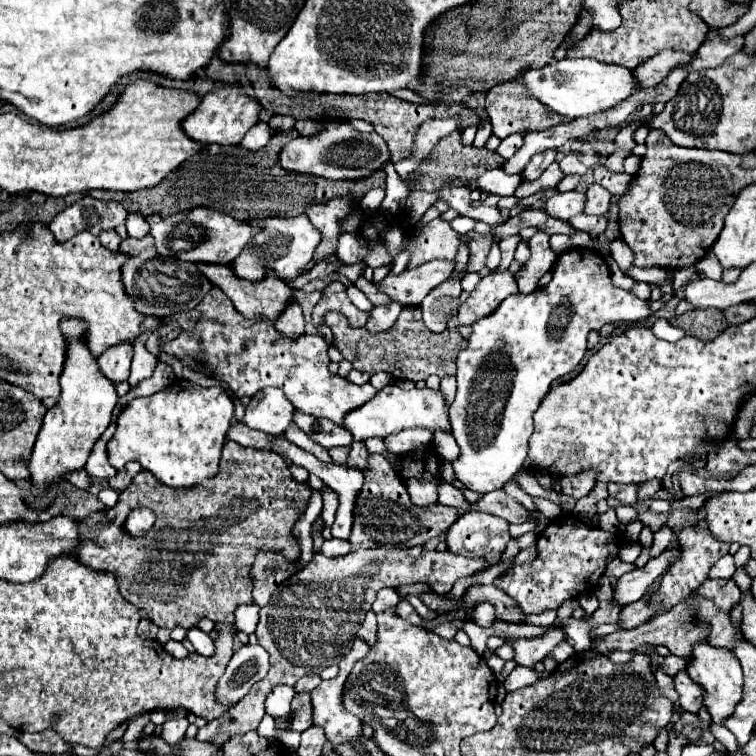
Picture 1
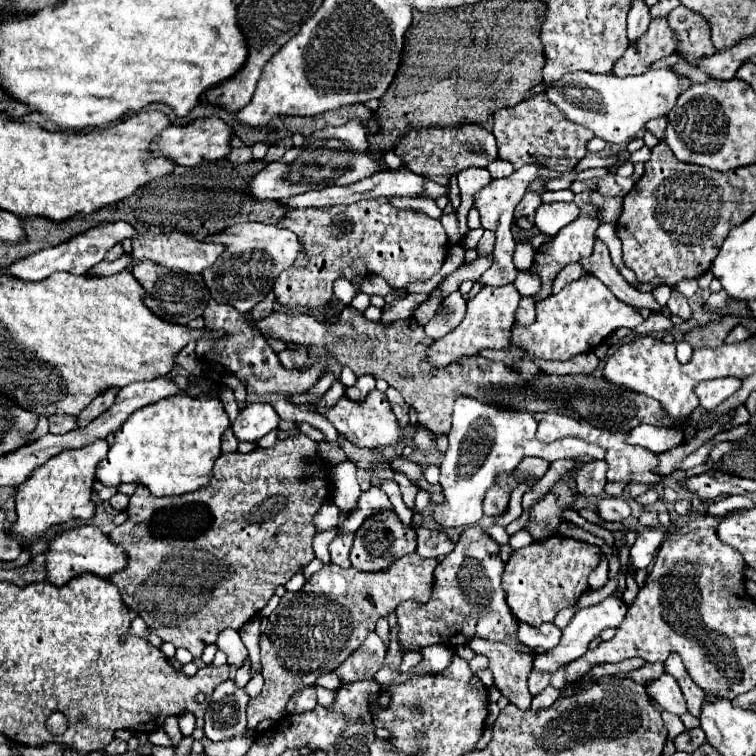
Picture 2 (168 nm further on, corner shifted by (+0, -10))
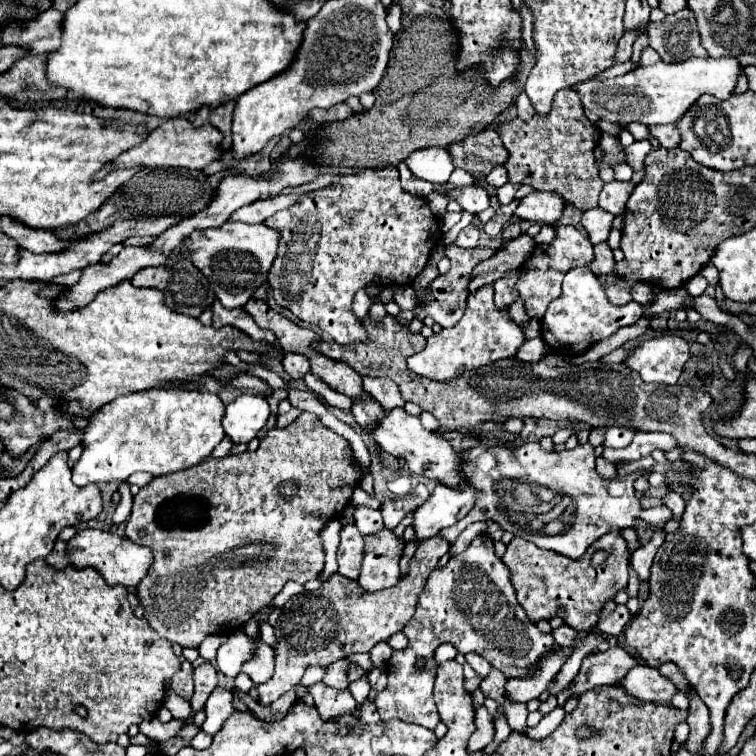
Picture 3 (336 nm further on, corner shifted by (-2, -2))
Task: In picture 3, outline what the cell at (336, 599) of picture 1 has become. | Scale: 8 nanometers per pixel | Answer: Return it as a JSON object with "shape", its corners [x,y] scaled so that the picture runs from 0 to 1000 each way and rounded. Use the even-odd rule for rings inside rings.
{"shape":[[[585,710],[563,713],[553,721],[553,729],[542,739],[540,761],[529,763],[526,771],[516,779],[484,782],[474,769],[455,766],[455,761],[442,758],[434,763],[429,776],[437,782],[437,792],[399,784],[389,787],[368,813],[362,827],[362,837],[376,837],[368,843],[368,853],[362,858],[362,893],[352,903],[344,903],[341,911],[341,933],[357,933],[378,914],[397,906],[402,888],[410,880],[426,880],[452,872],[463,864],[487,864],[497,851],[511,848],[519,837],[529,835],[537,827],[537,819],[548,813],[548,803],[553,798],[553,787],[558,784],[569,753],[577,750],[579,739],[595,726],[595,718]]]}

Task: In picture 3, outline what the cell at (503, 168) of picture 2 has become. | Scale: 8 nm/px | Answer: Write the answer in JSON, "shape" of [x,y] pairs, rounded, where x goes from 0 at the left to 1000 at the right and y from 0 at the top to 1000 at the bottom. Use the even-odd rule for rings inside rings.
{"shape":[[[659,218],[653,221],[646,231],[643,231],[643,242],[651,247],[664,247],[667,242],[672,242],[672,231],[669,231],[669,221]]]}

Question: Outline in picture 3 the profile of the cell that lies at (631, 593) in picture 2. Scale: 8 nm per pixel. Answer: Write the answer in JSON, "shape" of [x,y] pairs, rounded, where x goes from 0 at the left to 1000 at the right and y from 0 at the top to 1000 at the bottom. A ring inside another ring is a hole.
{"shape":[[[816,800],[812,810],[800,819],[794,819],[790,831],[800,839],[817,841],[836,817],[828,800]]]}

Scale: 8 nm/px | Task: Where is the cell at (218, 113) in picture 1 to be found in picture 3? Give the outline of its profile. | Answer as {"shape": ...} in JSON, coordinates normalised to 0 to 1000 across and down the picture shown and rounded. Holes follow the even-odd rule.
{"shape":[[[230,155],[230,157],[222,157],[217,160],[212,168],[206,168],[196,184],[190,189],[185,189],[183,194],[175,194],[172,200],[161,202],[159,208],[153,208],[153,213],[148,218],[143,218],[138,226],[132,226],[124,237],[132,237],[138,234],[146,221],[156,221],[156,218],[164,218],[164,221],[180,221],[180,218],[190,218],[196,224],[206,224],[206,221],[243,221],[243,224],[270,224],[272,218],[278,218],[280,213],[291,210],[296,205],[294,194],[294,179],[291,173],[272,163],[267,168],[257,168],[249,157],[243,155]]]}

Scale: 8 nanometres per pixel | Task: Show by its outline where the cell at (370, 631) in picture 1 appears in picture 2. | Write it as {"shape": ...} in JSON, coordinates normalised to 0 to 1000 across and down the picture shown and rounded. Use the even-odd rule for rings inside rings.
{"shape":[[[489,837],[474,861],[468,861],[455,877],[450,877],[450,882],[418,898],[415,906],[437,911],[437,914],[447,914],[458,903],[492,898],[495,890],[505,882],[508,866],[511,866],[508,851],[503,848],[497,837]]]}

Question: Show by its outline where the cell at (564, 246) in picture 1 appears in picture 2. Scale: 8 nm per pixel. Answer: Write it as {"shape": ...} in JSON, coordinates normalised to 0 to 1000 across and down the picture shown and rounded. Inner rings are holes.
{"shape":[[[765,287],[754,298],[749,298],[746,303],[741,303],[728,319],[722,319],[706,337],[706,348],[701,353],[701,361],[712,364],[714,372],[717,372],[717,380],[714,380],[714,388],[704,390],[712,398],[717,396],[725,396],[730,388],[730,374],[735,369],[735,364],[741,361],[741,356],[746,356],[751,348],[759,348],[759,345],[767,345],[778,337],[783,337],[783,324],[786,324],[786,316],[788,316],[788,303],[791,303],[791,292],[788,287]]]}

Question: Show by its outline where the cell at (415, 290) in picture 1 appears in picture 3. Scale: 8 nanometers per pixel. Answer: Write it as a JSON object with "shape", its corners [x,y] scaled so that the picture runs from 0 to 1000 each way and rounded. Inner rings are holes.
{"shape":[[[688,311],[680,319],[672,319],[667,327],[661,327],[648,343],[632,348],[624,358],[624,366],[646,358],[672,358],[675,353],[688,353],[696,345],[696,337],[701,337],[706,327],[706,319],[701,311]]]}

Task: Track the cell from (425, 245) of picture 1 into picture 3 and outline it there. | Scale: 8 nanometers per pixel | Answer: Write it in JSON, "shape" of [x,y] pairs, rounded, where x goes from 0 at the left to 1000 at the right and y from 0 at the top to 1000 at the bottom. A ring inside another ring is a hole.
{"shape":[[[524,221],[476,224],[471,231],[458,231],[431,250],[421,250],[421,258],[405,261],[384,276],[368,279],[352,290],[352,295],[373,308],[368,337],[354,364],[365,401],[384,409],[394,422],[421,430],[450,456],[484,451],[484,438],[476,422],[471,422],[463,411],[468,388],[489,374],[500,374],[505,380],[513,374],[542,377],[566,348],[571,329],[577,329],[585,316],[582,298],[571,284],[566,266],[561,261],[542,258],[529,247]]]}

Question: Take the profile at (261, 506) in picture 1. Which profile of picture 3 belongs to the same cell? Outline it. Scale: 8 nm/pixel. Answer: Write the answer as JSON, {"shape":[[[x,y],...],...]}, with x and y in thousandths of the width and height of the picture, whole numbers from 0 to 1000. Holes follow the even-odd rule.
{"shape":[[[399,546],[389,560],[384,560],[376,567],[357,567],[352,578],[344,583],[344,591],[339,597],[323,597],[315,602],[299,602],[294,607],[278,604],[262,618],[251,618],[251,623],[241,623],[235,628],[220,628],[220,631],[206,631],[201,634],[193,644],[185,647],[183,655],[177,655],[177,671],[172,679],[172,687],[167,689],[165,708],[177,718],[194,722],[204,729],[204,745],[198,747],[193,763],[183,771],[180,787],[185,800],[190,803],[190,819],[196,827],[222,845],[225,851],[235,851],[241,856],[257,856],[262,858],[265,851],[283,837],[302,840],[312,832],[317,832],[328,819],[333,819],[347,803],[357,800],[365,784],[373,782],[373,776],[389,766],[392,771],[402,774],[405,769],[421,763],[421,758],[429,753],[429,729],[426,729],[426,716],[423,716],[423,702],[429,692],[442,681],[455,673],[463,660],[466,649],[474,642],[474,626],[466,620],[463,612],[463,597],[455,583],[455,578],[444,575],[442,570],[431,567],[423,554],[415,546]]]}

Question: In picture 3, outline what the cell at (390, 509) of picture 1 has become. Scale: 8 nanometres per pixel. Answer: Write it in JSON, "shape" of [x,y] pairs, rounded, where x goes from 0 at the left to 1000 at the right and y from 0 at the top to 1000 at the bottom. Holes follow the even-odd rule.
{"shape":[[[505,697],[495,708],[481,708],[481,739],[476,753],[476,771],[487,782],[519,776],[529,763],[529,739],[534,713],[521,700]]]}

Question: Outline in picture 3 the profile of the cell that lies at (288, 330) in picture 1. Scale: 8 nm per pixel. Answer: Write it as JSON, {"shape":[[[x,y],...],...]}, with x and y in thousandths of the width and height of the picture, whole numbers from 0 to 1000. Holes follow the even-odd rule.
{"shape":[[[376,467],[373,483],[389,501],[399,501],[402,493],[410,488],[407,475],[402,470],[397,470],[397,467]]]}

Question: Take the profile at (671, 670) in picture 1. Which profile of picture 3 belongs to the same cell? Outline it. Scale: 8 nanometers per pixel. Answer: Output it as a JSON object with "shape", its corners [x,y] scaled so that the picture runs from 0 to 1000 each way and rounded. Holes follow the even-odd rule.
{"shape":[[[810,856],[788,866],[775,866],[770,874],[767,890],[759,898],[762,906],[759,906],[757,919],[770,919],[772,914],[786,911],[791,906],[815,906],[844,877],[847,872],[833,866],[823,856]]]}

